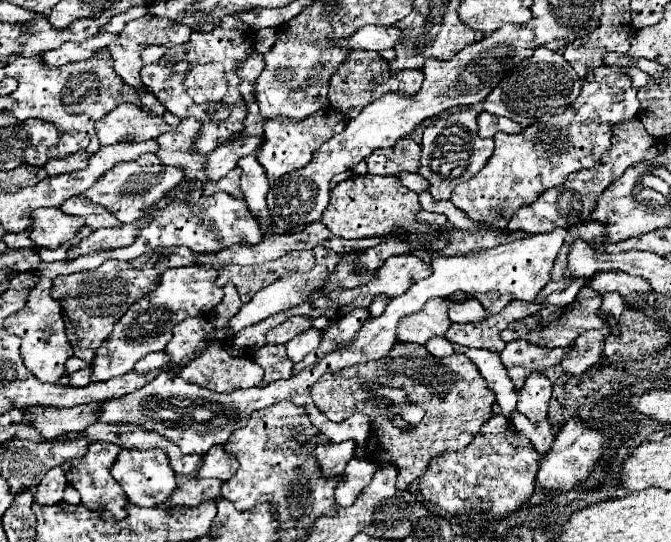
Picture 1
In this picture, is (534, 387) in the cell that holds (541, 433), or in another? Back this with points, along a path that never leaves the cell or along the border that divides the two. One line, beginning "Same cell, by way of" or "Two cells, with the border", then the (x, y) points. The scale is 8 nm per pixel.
Two cells, with the border (516, 410), (519, 413), (521, 413), (521, 415), (527, 417), (527, 419), (529, 419), (531, 423), (537, 424), (541, 421), (547, 420)

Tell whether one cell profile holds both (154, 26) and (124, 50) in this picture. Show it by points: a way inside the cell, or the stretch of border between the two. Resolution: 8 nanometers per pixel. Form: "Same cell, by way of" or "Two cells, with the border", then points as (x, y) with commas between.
Same cell, by way of (131, 44)

